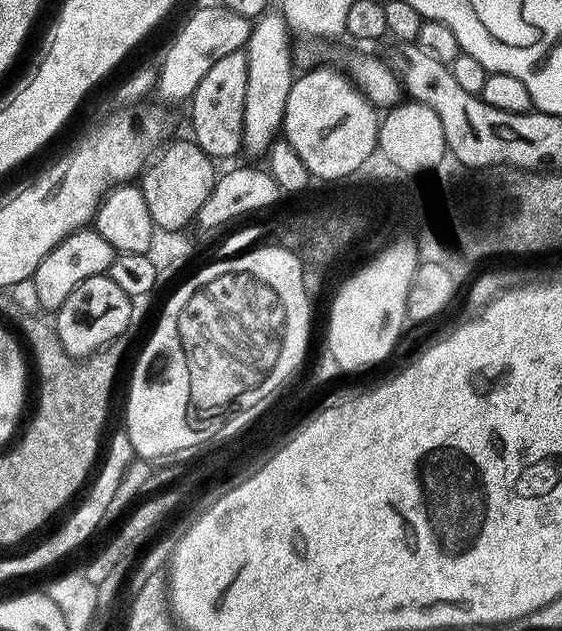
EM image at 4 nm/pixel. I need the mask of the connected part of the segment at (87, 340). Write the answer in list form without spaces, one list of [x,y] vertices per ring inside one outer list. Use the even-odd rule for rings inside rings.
[[[100,273],[91,279],[83,279],[83,283],[79,283],[75,291],[71,291],[64,305],[56,310],[56,335],[64,344],[70,357],[74,359],[87,357],[90,353],[97,353],[104,345],[122,336],[121,332],[129,325],[133,305],[131,298],[124,293],[118,283],[112,281],[110,276]]]

